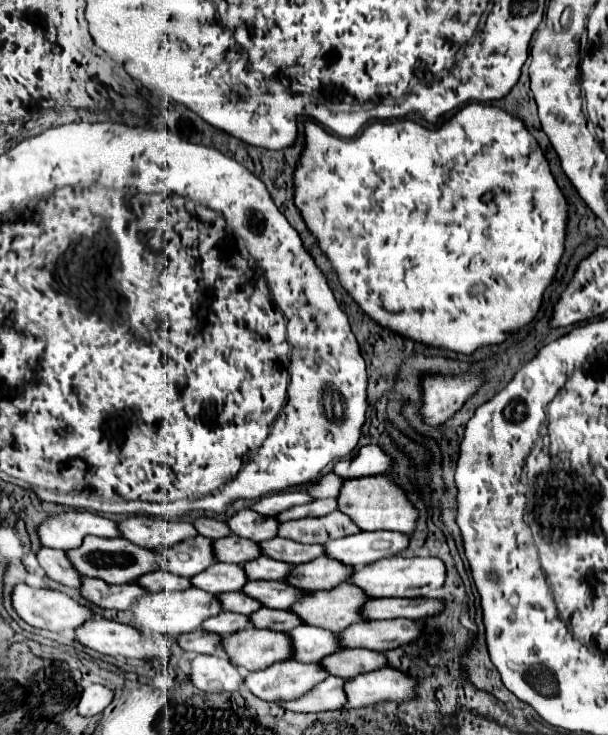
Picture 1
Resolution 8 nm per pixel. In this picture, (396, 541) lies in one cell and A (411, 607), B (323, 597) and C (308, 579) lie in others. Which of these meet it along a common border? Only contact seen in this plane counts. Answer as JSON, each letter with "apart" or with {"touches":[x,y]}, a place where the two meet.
{"A":"apart","B":"apart","C":{"touches":[340,561]}}

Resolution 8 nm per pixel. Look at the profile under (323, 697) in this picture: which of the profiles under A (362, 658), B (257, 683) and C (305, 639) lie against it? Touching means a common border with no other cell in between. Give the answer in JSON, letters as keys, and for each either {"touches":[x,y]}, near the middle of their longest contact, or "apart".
{"A":{"touches":[340,676]},"B":{"touches":[306,693]},"C":"apart"}

